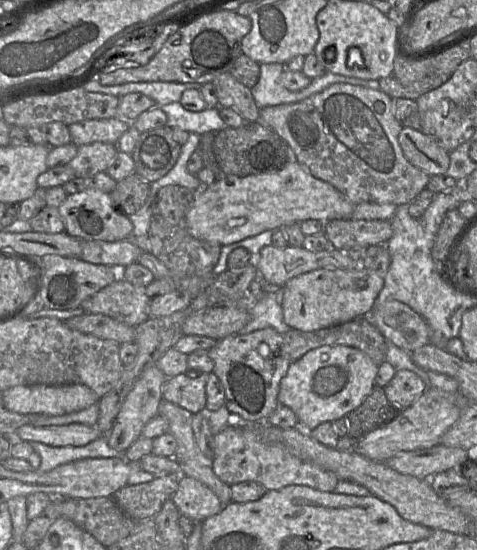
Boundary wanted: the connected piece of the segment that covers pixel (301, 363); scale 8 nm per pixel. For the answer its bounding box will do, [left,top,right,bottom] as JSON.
[278,345,378,432]

